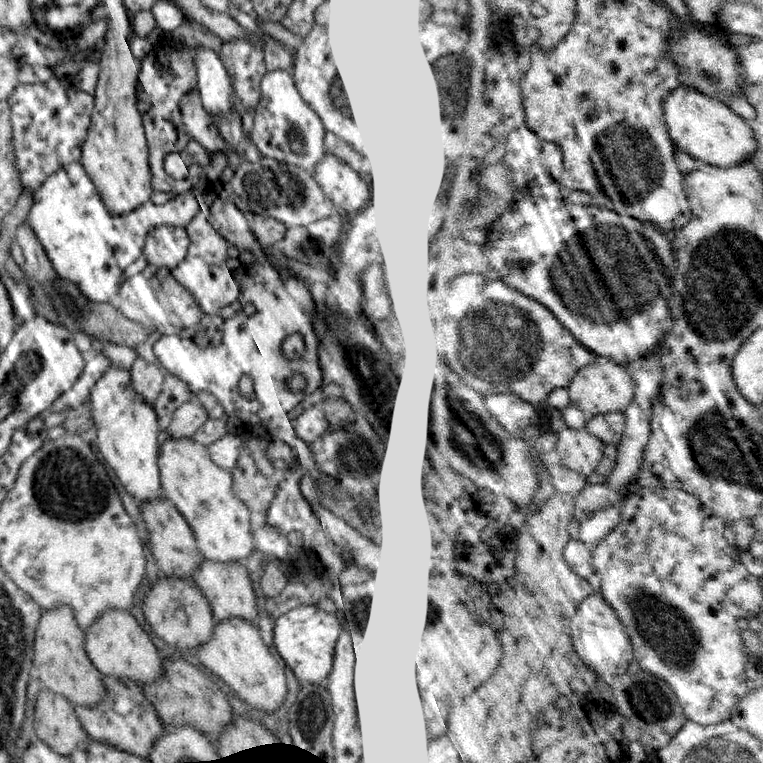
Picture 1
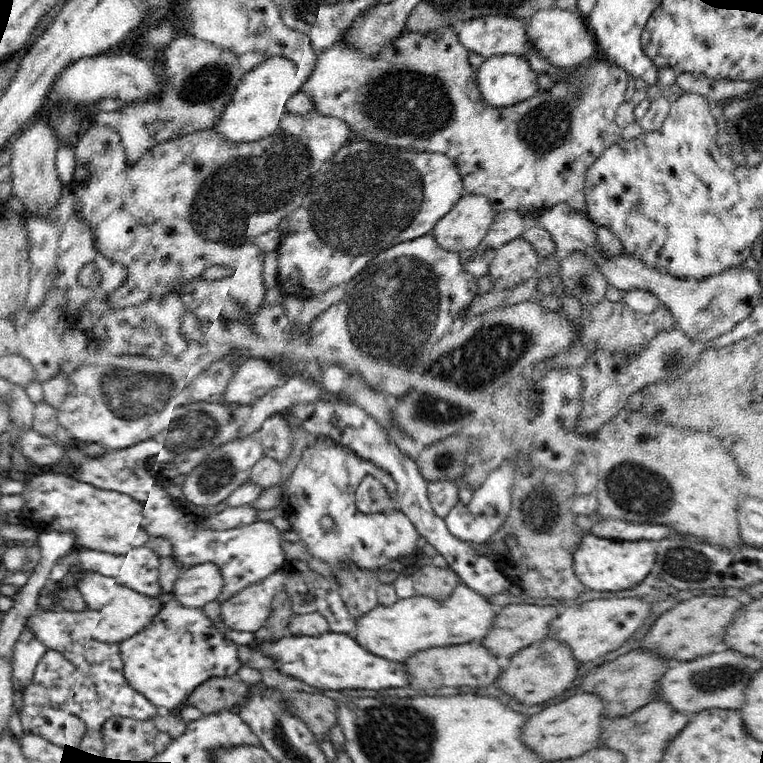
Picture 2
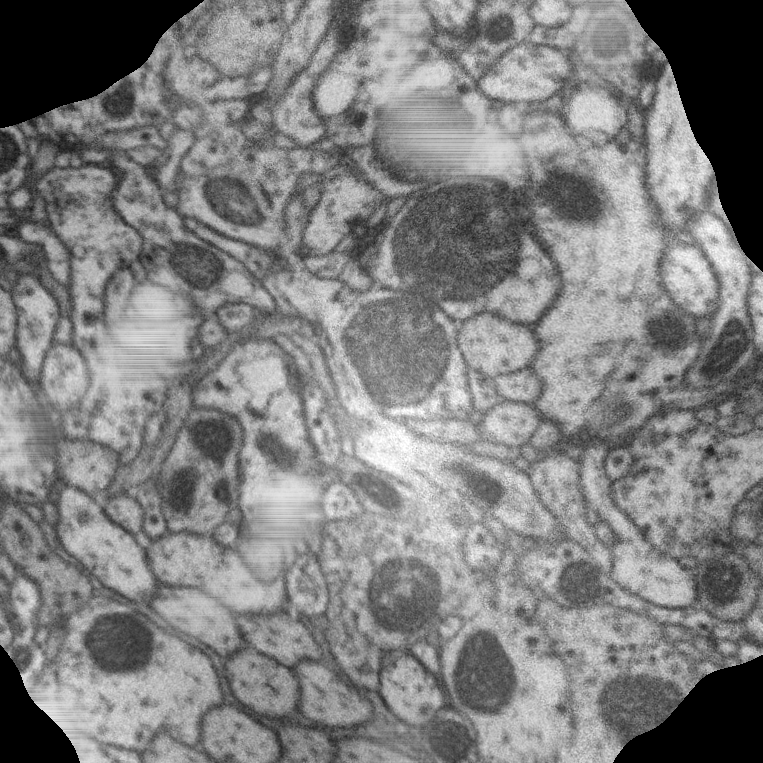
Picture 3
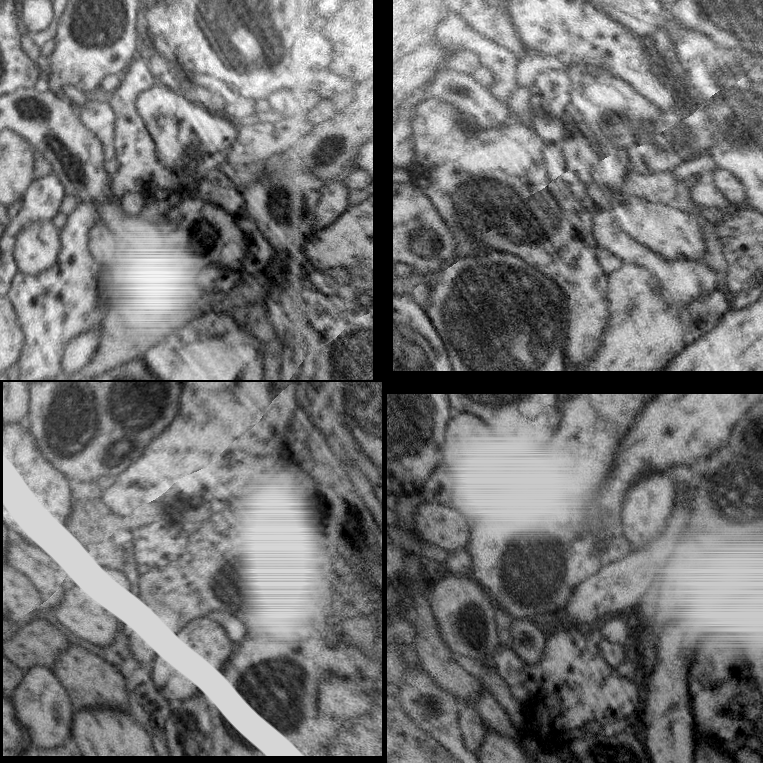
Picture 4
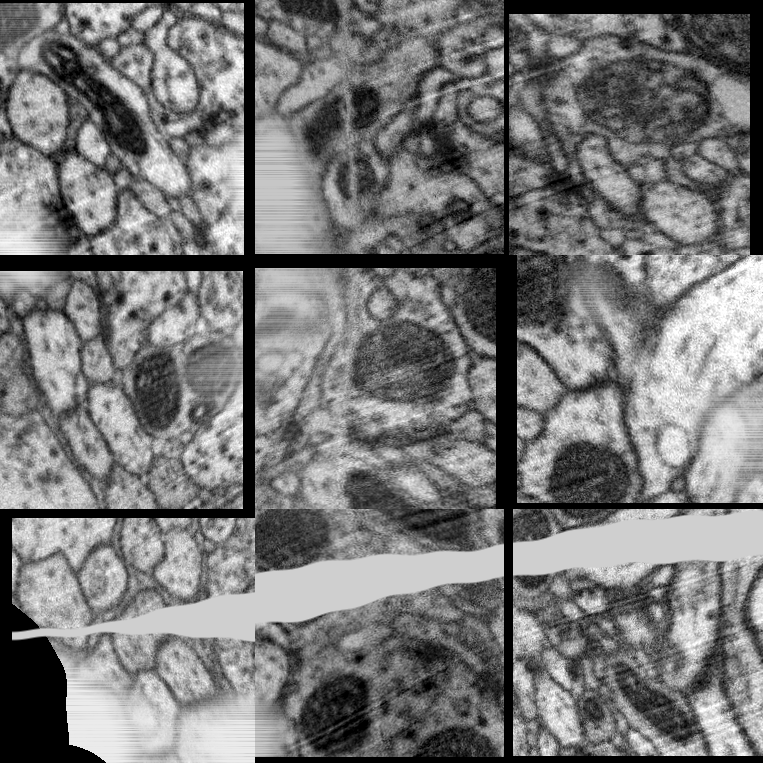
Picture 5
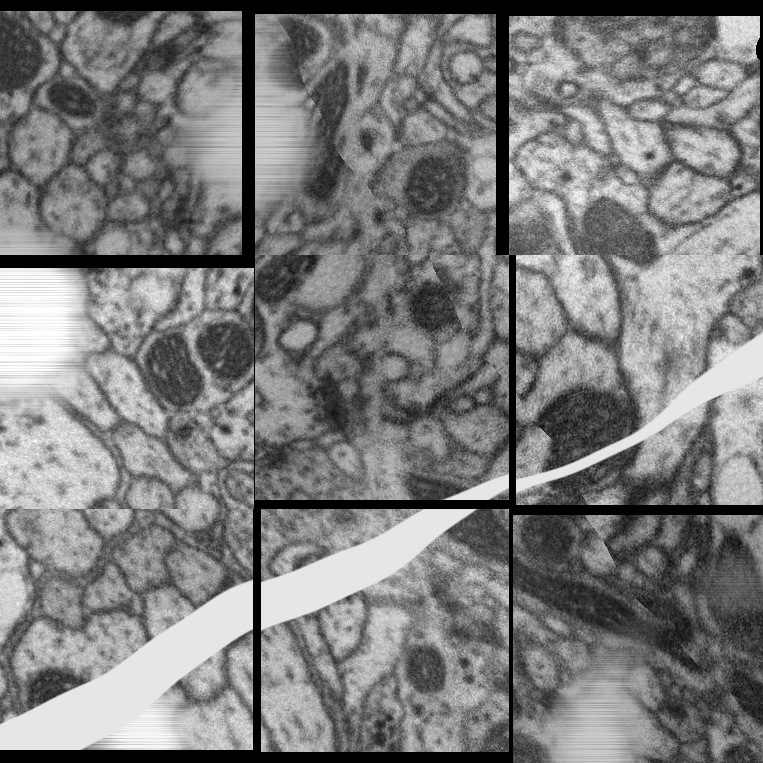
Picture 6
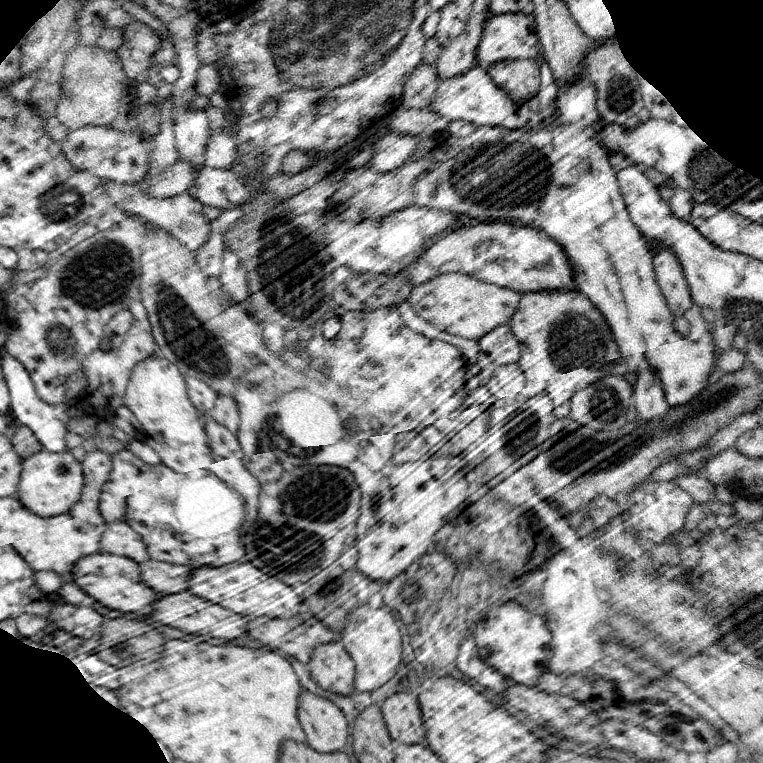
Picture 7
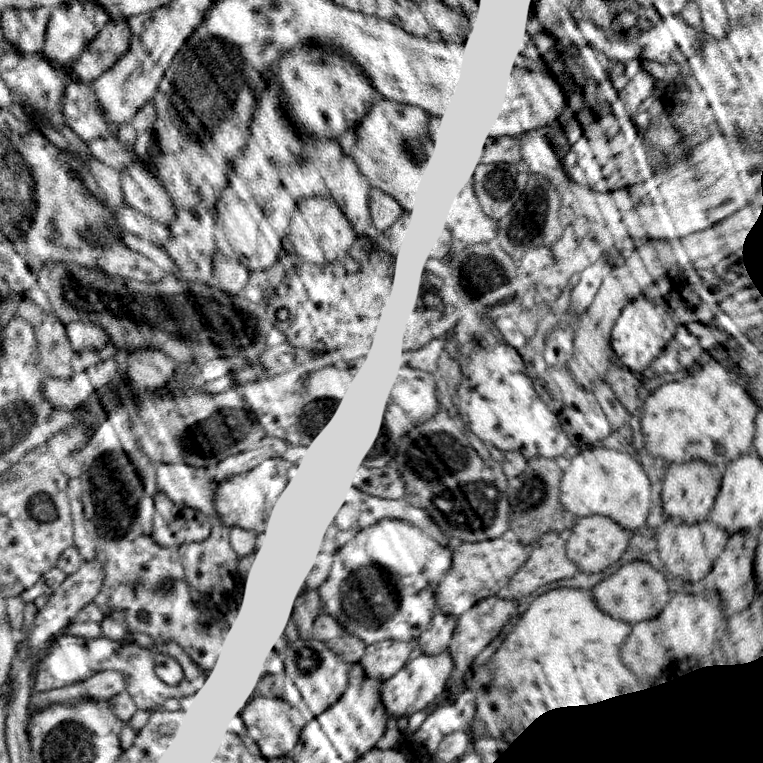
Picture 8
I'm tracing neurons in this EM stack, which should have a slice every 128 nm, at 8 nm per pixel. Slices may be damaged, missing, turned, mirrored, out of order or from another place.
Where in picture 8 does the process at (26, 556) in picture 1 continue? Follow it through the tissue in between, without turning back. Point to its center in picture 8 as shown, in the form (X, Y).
(565, 669)

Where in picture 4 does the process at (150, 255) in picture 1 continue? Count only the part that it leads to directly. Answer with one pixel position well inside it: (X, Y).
(36, 246)

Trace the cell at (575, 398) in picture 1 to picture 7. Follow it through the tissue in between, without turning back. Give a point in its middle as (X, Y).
(463, 305)

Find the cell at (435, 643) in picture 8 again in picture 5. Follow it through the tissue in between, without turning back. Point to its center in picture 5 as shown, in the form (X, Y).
(98, 364)

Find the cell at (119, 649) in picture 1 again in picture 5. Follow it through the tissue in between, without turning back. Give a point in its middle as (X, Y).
(105, 579)

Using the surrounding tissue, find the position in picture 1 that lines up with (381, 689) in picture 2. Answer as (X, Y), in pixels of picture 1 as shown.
(114, 456)

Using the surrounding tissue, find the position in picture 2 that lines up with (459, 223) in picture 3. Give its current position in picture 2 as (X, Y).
(358, 187)

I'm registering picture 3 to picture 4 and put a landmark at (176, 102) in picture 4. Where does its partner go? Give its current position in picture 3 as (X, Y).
(101, 172)

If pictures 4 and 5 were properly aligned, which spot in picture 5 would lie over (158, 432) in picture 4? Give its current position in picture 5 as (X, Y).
(217, 399)

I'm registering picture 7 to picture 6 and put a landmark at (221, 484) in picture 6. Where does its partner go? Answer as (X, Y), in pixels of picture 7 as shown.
(387, 611)

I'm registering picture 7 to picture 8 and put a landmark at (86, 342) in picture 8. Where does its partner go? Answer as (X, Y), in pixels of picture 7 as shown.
(221, 179)

